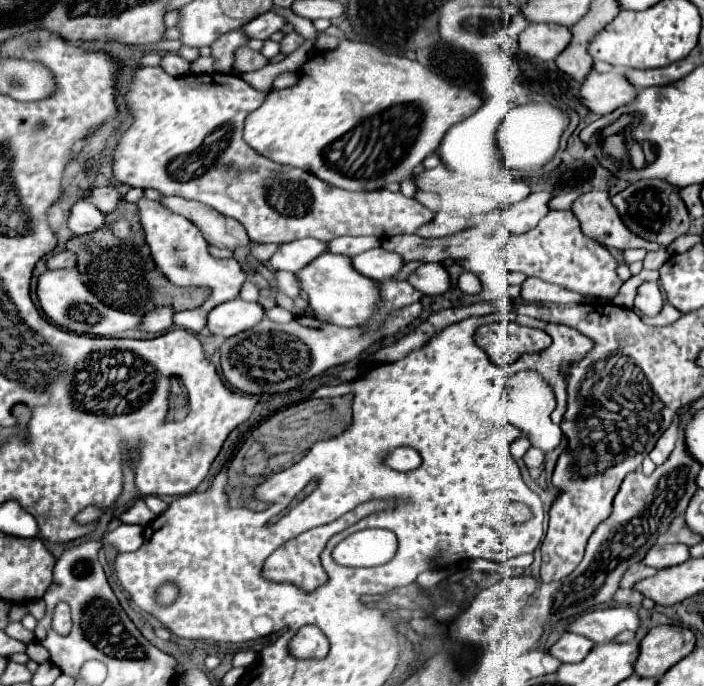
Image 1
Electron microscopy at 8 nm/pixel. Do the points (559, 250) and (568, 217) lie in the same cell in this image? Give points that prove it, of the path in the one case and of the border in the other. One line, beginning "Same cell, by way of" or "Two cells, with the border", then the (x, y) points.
Same cell, by way of (555, 246)

